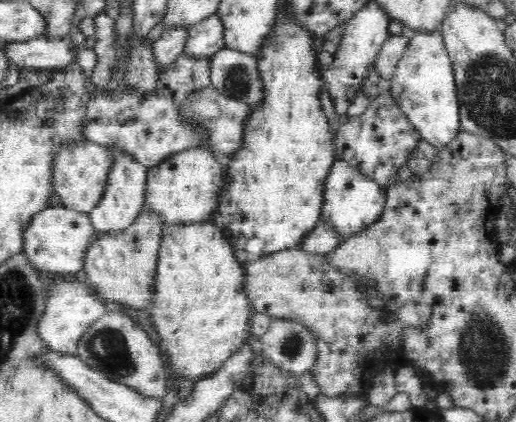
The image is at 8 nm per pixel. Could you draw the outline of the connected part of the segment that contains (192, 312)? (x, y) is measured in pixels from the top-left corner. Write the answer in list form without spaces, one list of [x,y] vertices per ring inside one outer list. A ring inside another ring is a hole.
[[[178,222],[166,226],[158,257],[156,304],[149,313],[162,341],[162,352],[176,370],[174,374],[197,382],[216,371],[252,337],[251,320],[256,308],[246,294],[246,270],[241,258],[228,232],[216,222]]]

